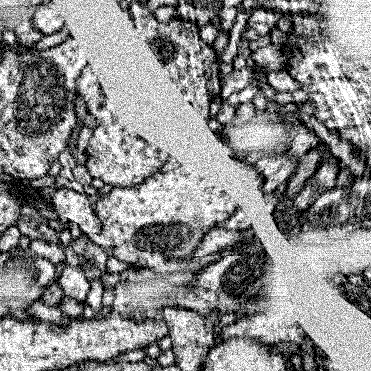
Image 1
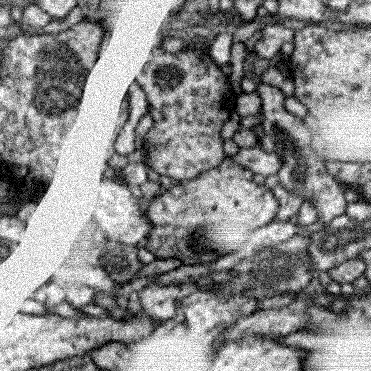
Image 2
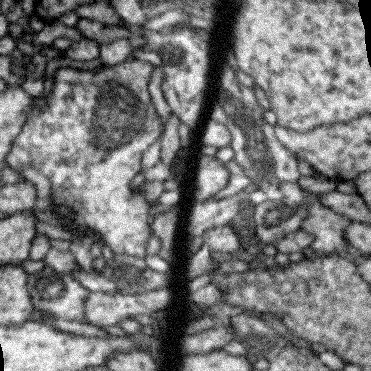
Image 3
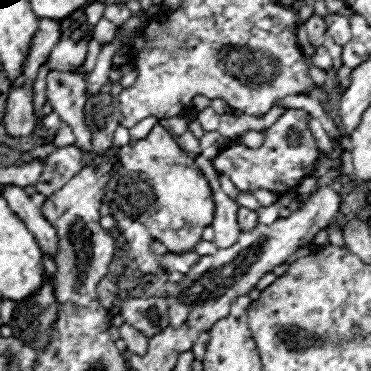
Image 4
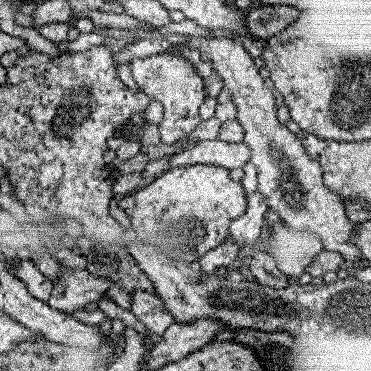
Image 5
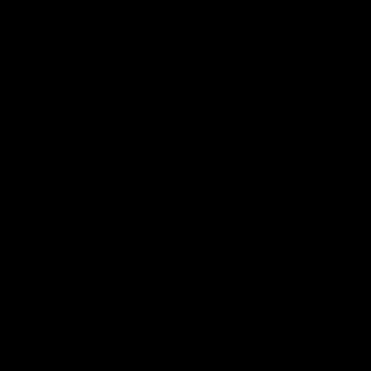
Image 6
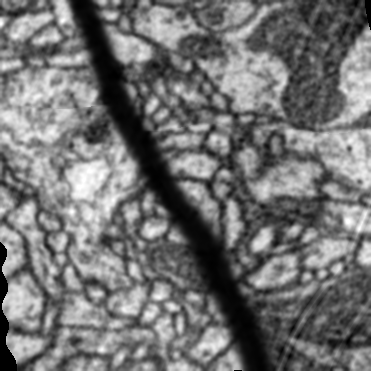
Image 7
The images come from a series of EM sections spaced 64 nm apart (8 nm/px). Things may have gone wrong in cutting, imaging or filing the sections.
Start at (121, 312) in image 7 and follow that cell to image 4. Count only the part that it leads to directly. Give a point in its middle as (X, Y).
(66, 94)

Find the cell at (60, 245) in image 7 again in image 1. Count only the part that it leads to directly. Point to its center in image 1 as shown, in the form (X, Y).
(55, 254)

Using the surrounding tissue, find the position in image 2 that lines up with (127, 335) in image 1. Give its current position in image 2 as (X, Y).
(148, 325)

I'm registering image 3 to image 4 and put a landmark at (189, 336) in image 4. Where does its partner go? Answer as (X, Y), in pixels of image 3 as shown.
(303, 187)

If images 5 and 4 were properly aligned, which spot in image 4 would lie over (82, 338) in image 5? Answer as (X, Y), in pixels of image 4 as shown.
(18, 109)

